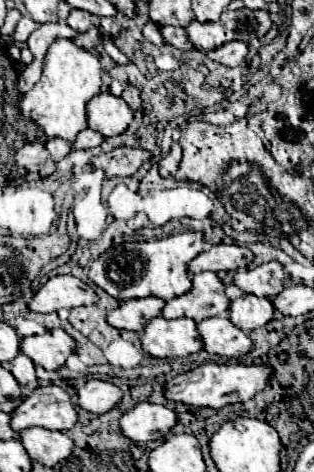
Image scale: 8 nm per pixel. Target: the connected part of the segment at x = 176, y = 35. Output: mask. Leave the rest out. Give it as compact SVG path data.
M160 26L160 34L164 36L166 44L176 46L180 50L192 50L194 46L186 40L186 32L184 28L174 28L174 26Z

